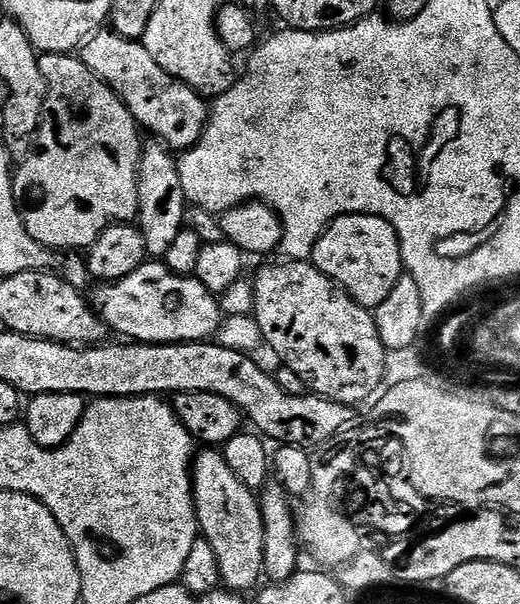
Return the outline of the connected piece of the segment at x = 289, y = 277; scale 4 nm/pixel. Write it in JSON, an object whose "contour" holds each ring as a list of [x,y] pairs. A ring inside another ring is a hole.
{"contour":[[[282,262],[263,268],[256,279],[253,279],[253,318],[259,323],[264,344],[268,348],[271,346],[276,357],[280,359],[278,362],[293,369],[293,373],[297,373],[297,377],[301,377],[301,381],[305,381],[305,385],[314,394],[322,395],[325,399],[336,399],[339,403],[348,405],[363,403],[367,398],[370,400],[384,386],[383,374],[387,371],[389,358],[389,352],[377,333],[374,314],[357,301],[353,301],[348,291],[343,290],[328,275],[317,270],[314,263]]]}

